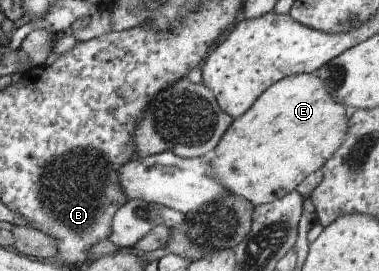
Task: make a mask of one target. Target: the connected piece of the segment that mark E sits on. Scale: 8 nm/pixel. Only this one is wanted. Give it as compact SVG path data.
M313 73L287 76L273 84L257 99L257 102L243 115L236 118L223 136L223 140L212 153L213 176L225 184L233 195L254 204L269 204L279 200L295 188L315 170L320 170L347 136L349 108L333 96L328 82Z

